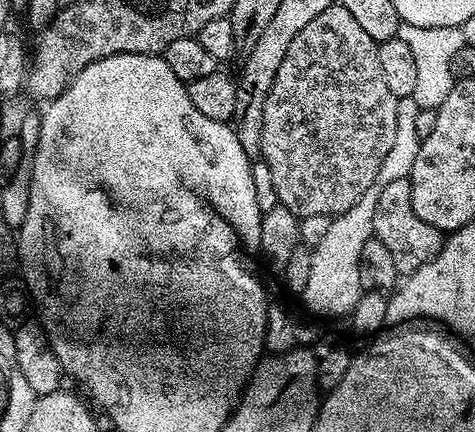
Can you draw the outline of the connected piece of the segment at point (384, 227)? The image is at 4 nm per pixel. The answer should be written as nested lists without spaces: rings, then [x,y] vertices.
[[[410,179],[386,182],[382,194],[378,194],[378,203],[374,206],[374,226],[372,235],[375,240],[386,246],[392,255],[394,266],[401,277],[409,276],[418,266],[426,266],[442,250],[446,236],[428,222],[422,222],[410,202]]]

